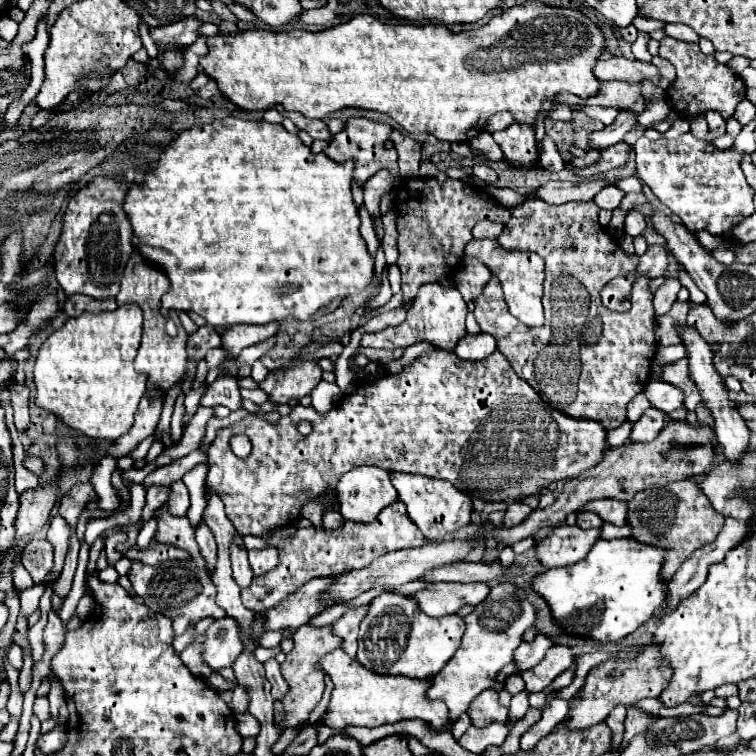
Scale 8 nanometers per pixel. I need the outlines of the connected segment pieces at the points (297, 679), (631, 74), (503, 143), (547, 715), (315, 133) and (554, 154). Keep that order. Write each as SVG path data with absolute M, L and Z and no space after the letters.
M305 623L305 625L301 625L293 633L293 643L295 643L293 651L287 655L285 663L281 665L281 673L287 679L287 683L291 685L291 691L289 691L287 699L283 699L283 705L285 705L283 727L285 729L291 729L291 727L301 725L309 717L309 713L317 707L317 703L321 701L323 691L325 691L325 681L323 681L325 675L319 669L319 661L321 661L323 655L339 649L343 641L339 641L339 637L333 633L333 627L331 625L313 627L311 623Z
M607 57L599 59L593 67L593 75L599 81L643 81L649 79L653 85L659 85L659 69L649 61L627 59L627 57Z
M515 121L507 129L493 133L493 139L503 149L505 159L513 169L539 169L541 167L531 125Z
M555 697L547 701L541 719L520 739L520 750L530 751L537 742L550 733L555 725L562 721L569 711L567 700Z
M293 115L293 117L299 117L299 119L293 119L293 121L297 121L297 125L301 127L305 127L305 131L309 131L309 135L313 137L313 139L323 139L323 141L331 141L331 133L329 133L329 129L327 129L327 123L325 121L321 121L321 119L317 119L317 121L307 121L307 119L303 119L301 115Z
M545 135L541 141L541 165L549 171L561 171L565 167L565 161L559 155L555 141L549 135Z

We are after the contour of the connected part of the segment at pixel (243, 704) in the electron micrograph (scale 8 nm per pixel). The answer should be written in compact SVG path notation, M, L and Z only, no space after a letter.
M235 689L235 691L233 691L231 709L233 709L235 713L245 713L245 711L247 711L247 697L245 697L243 689Z

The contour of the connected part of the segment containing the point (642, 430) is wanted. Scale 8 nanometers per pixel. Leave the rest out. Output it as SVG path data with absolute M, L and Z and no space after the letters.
M649 407L641 419L633 425L631 441L653 441L659 435L659 429L665 425L665 413L661 409Z

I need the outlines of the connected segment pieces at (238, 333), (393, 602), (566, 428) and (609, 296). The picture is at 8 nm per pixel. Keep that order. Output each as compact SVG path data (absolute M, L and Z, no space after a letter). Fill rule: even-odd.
M271 323L271 325L235 325L235 327L229 327L221 337L223 347L229 349L231 355L237 357L243 347L257 345L257 343L273 337L277 327L279 325L275 325L275 323Z
M383 591L367 605L367 615L359 625L357 661L375 673L399 673L409 677L435 675L453 657L463 633L465 621L457 613L429 617L417 609L411 595Z
M435 351L435 355L421 355L415 361L411 361L407 367L403 367L401 373L397 375L383 375L375 381L357 381L355 393L349 397L343 397L341 405L335 405L331 411L327 413L317 413L313 405L305 407L305 405L295 405L291 407L291 413L285 417L279 417L277 423L269 423L265 417L261 415L247 415L245 419L241 419L237 425L229 425L217 431L215 441L209 447L209 473L207 473L207 483L211 485L211 489L215 489L219 493L219 497L223 499L225 507L227 507L227 517L231 519L231 523L235 525L235 529L241 535L261 535L267 533L271 529L277 527L285 527L293 521L297 521L301 517L301 507L307 501L323 501L325 505L329 505L331 511L339 509L339 499L337 499L337 483L341 479L343 473L347 473L349 469L357 467L357 465L377 465L383 469L391 469L391 471L399 471L399 473L415 473L415 475L427 475L433 479L447 479L451 481L457 489L467 491L471 499L481 499L481 501L489 501L489 503L497 503L497 501L515 501L515 499L525 499L529 495L539 495L541 489L545 489L549 483L553 481L567 481L573 477L579 477L583 471L593 469L595 465L601 463L601 457L607 449L607 429L593 419L577 419L577 417L569 417L565 413L561 413L559 409L553 409L547 401L541 399L539 393L535 393L535 389L521 377L517 377L517 373L511 369L507 357L503 357L503 353L495 351L491 353L487 359L483 361L467 361L467 359L459 359L453 351ZM301 419L307 419L313 423L313 433L311 435L301 435L297 431L297 423ZM245 433L251 439L251 455L241 459L231 451L229 439L233 435Z
M615 277L615 279L611 279L601 291L603 305L619 312L628 311L631 308L631 283L633 283L631 277Z

